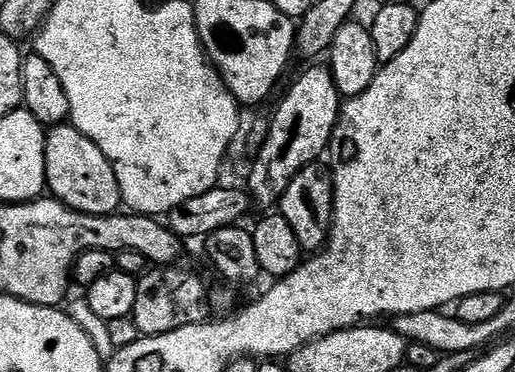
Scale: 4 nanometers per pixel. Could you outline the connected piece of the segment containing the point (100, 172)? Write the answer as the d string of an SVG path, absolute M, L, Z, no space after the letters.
M70 123L57 125L47 133L45 167L47 189L54 200L68 205L73 211L89 215L120 212L123 196L109 159L101 155L101 147L97 147L97 143L81 135L81 131L77 131L74 125Z

